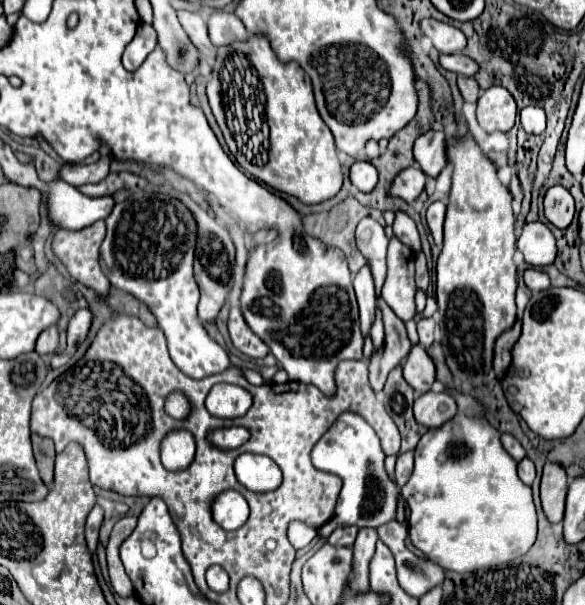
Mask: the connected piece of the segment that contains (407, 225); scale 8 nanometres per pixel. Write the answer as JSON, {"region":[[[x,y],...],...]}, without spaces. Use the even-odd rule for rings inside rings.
{"region":[[[396,212],[394,236],[396,236],[402,244],[406,244],[408,248],[412,248],[414,252],[420,252],[420,236],[418,236],[416,224],[412,222],[412,218],[408,218],[408,214]]]}

